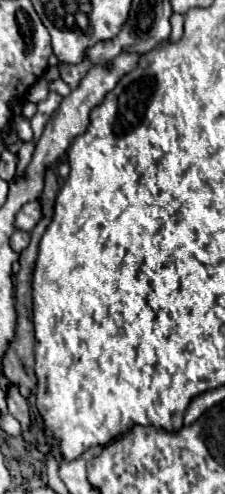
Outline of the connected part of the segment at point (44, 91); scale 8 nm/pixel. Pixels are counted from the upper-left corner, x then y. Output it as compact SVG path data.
M40 80L40 82L36 82L36 86L32 86L32 90L28 90L28 94L26 94L26 100L30 100L30 102L38 104L38 102L42 102L42 100L48 96L48 92L50 92L50 88L48 88L48 82Z

